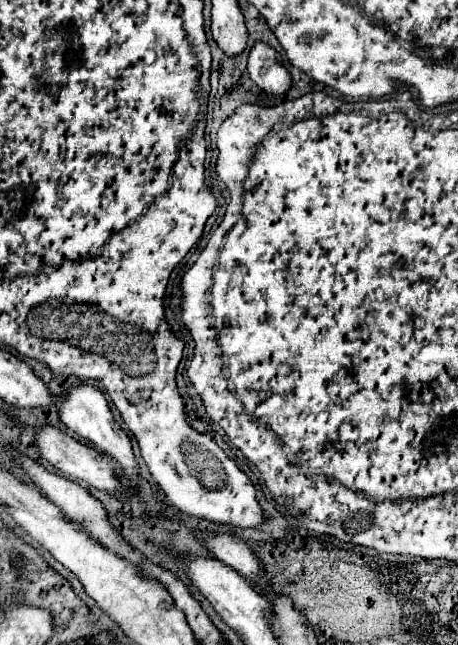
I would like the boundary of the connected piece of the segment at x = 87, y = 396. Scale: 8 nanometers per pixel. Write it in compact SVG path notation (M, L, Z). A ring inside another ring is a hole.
M80 383L80 385L72 385L66 389L66 393L62 395L62 399L58 401L58 415L60 415L60 423L66 425L70 431L78 433L82 439L90 441L96 449L100 449L106 455L112 455L112 459L116 459L128 473L128 479L134 483L138 479L138 467L132 455L132 445L128 435L124 433L124 429L114 421L112 411L108 407L106 397L102 395L102 391L96 385L90 383Z

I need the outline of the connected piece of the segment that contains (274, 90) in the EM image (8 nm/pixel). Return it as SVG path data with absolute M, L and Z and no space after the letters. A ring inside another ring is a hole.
M256 43L248 57L250 79L270 95L282 95L292 87L292 77L282 67L282 57L266 43Z

